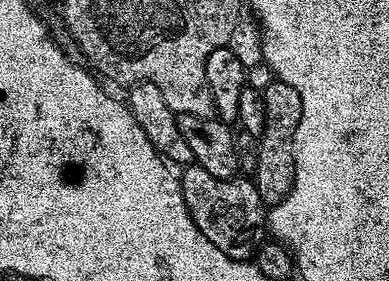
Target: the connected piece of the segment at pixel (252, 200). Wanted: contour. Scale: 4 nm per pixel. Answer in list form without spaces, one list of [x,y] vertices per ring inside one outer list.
[[[195,163],[187,164],[180,175],[183,201],[195,227],[231,259],[249,260],[267,224],[267,208],[255,182],[237,175],[233,179],[216,178]]]

